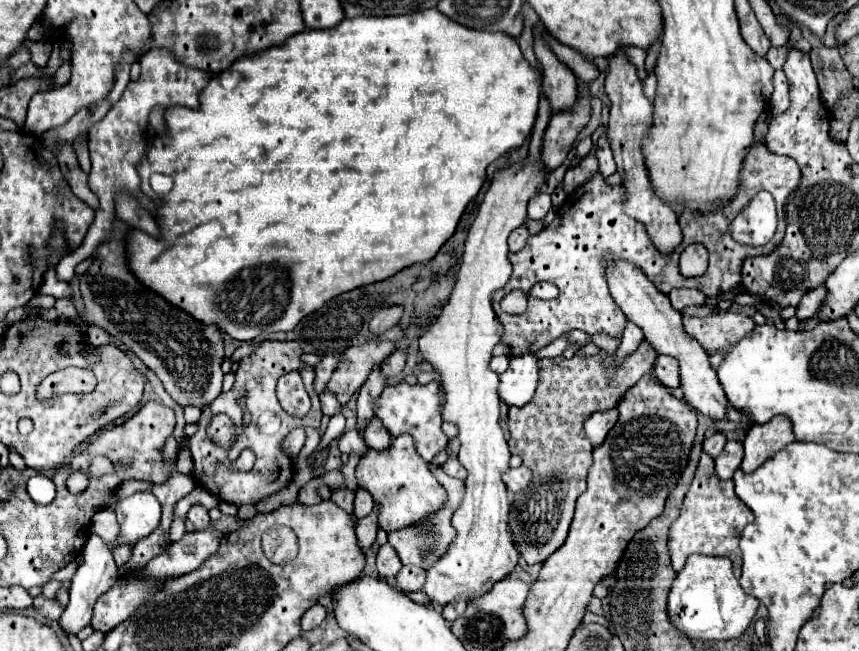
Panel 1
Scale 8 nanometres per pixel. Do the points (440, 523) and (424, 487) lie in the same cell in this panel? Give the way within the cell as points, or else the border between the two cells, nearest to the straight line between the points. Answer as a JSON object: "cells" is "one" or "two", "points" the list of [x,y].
{"cells":"two","points":[[388,533],[416,526],[446,506],[448,492],[433,474],[431,466]]}

